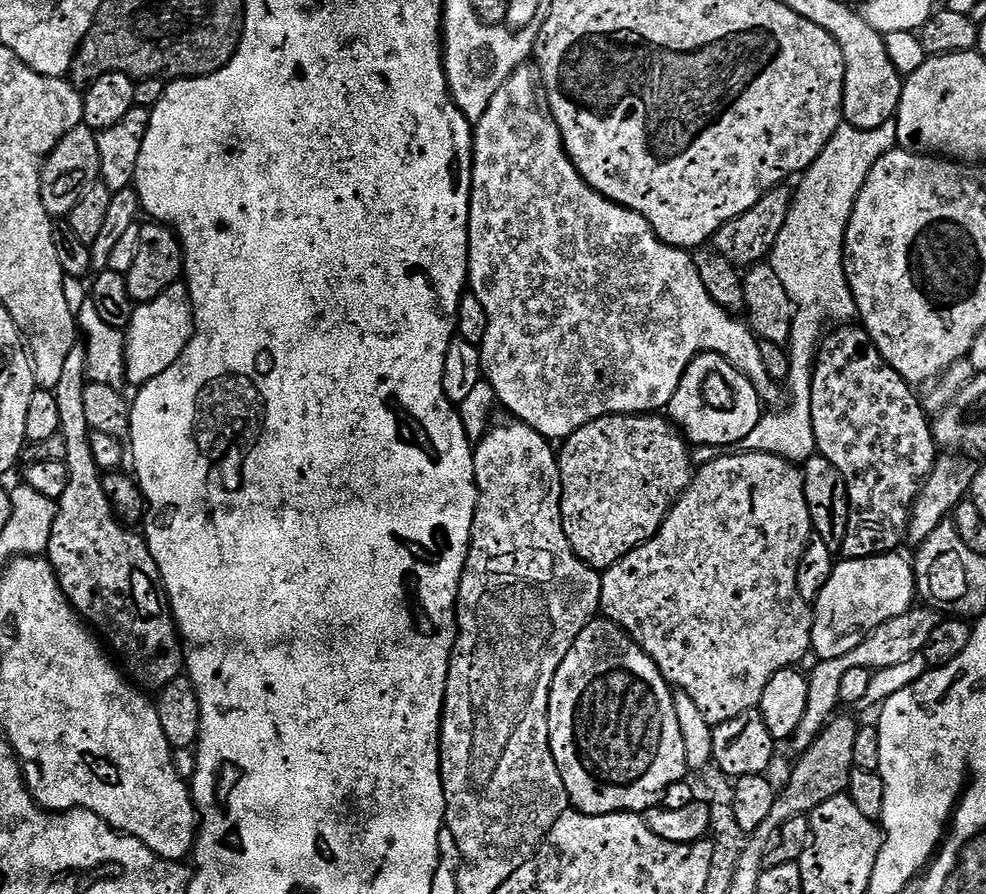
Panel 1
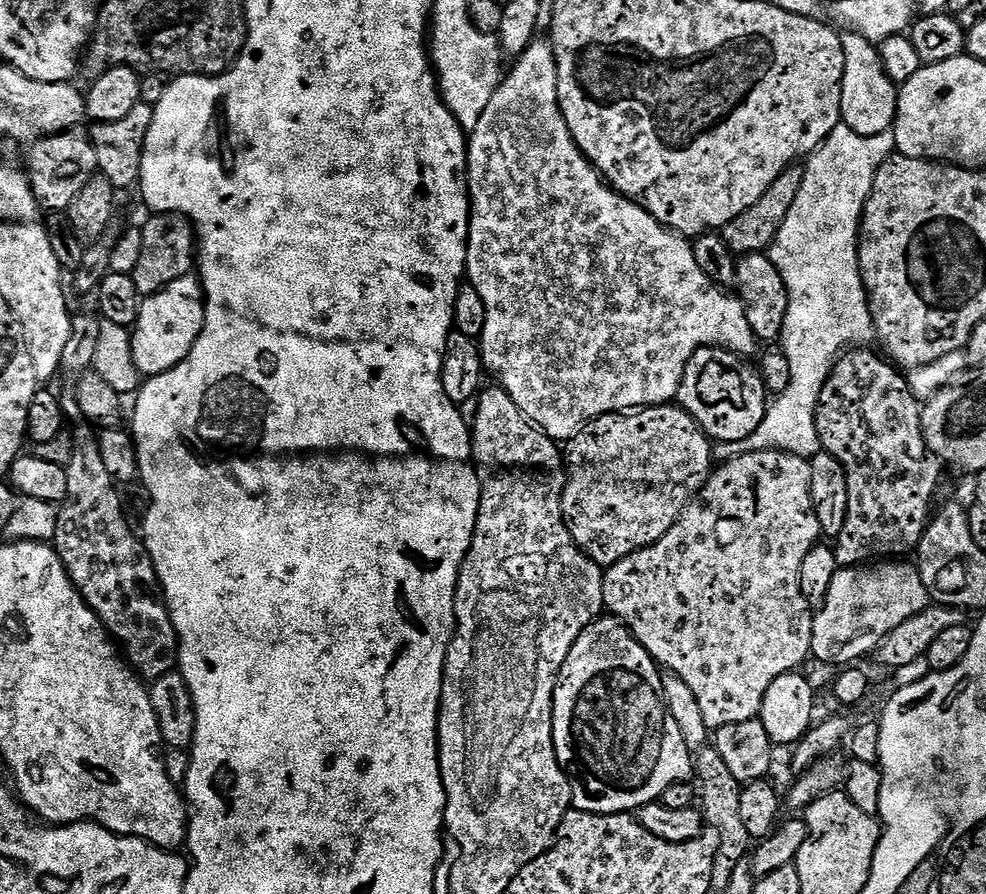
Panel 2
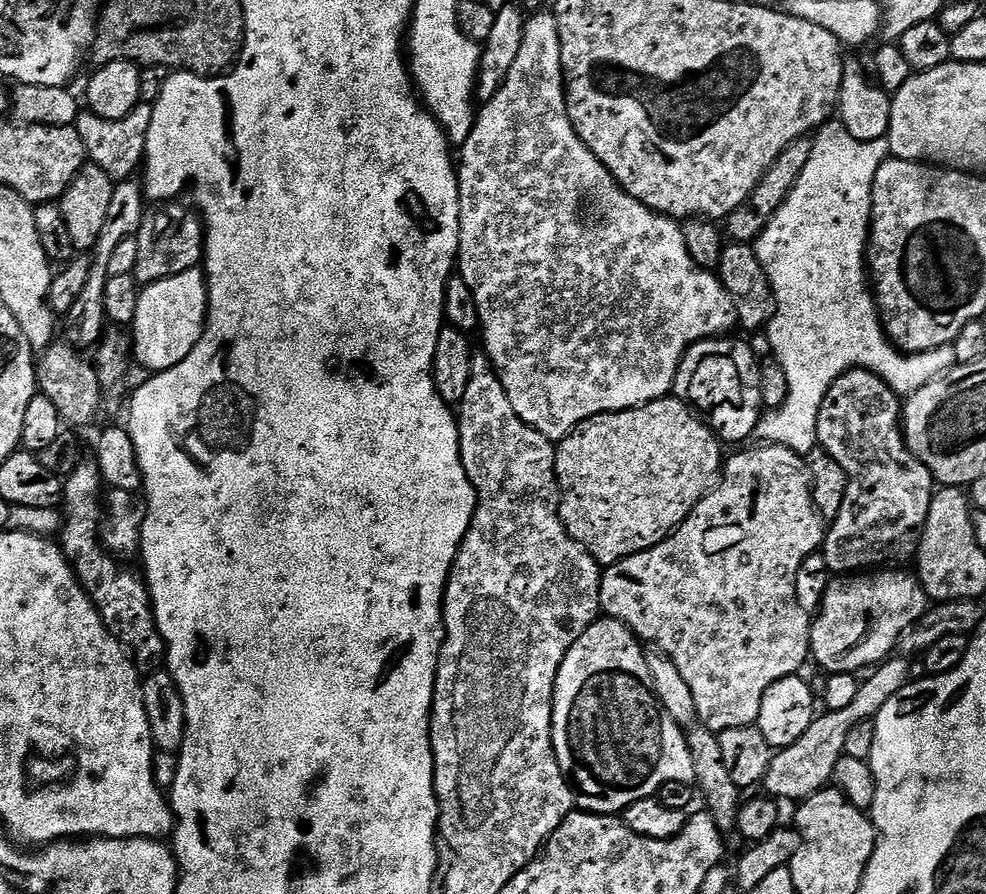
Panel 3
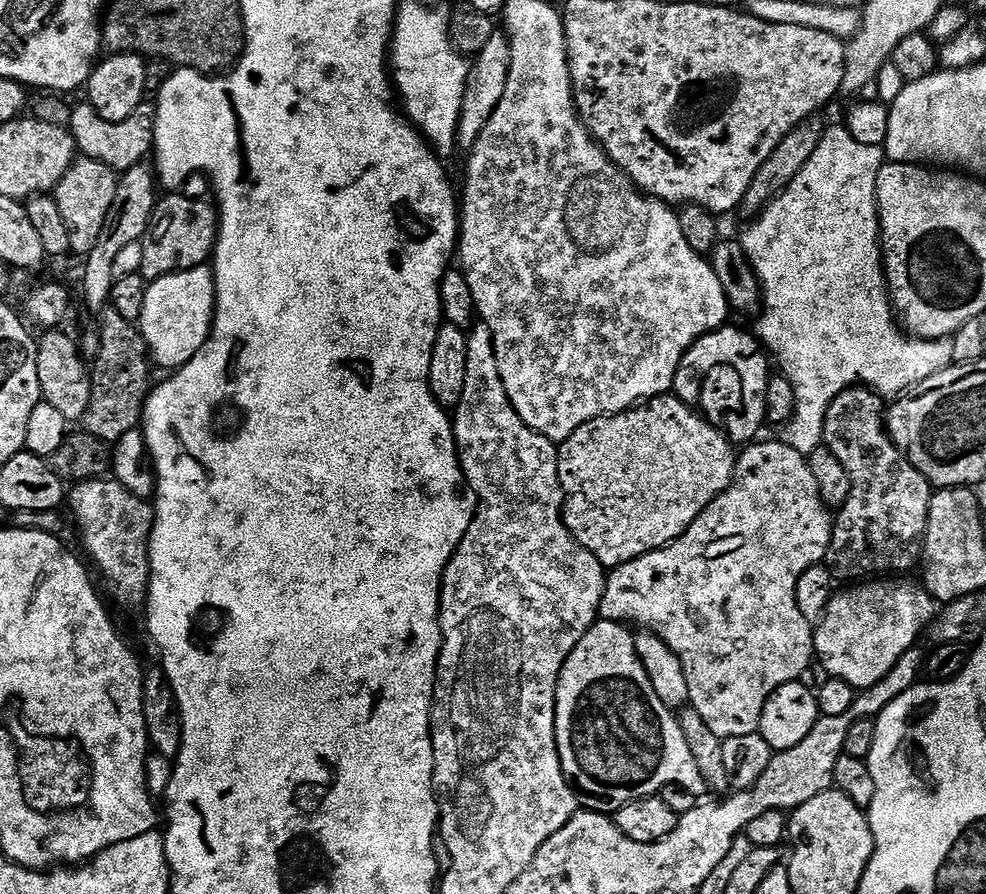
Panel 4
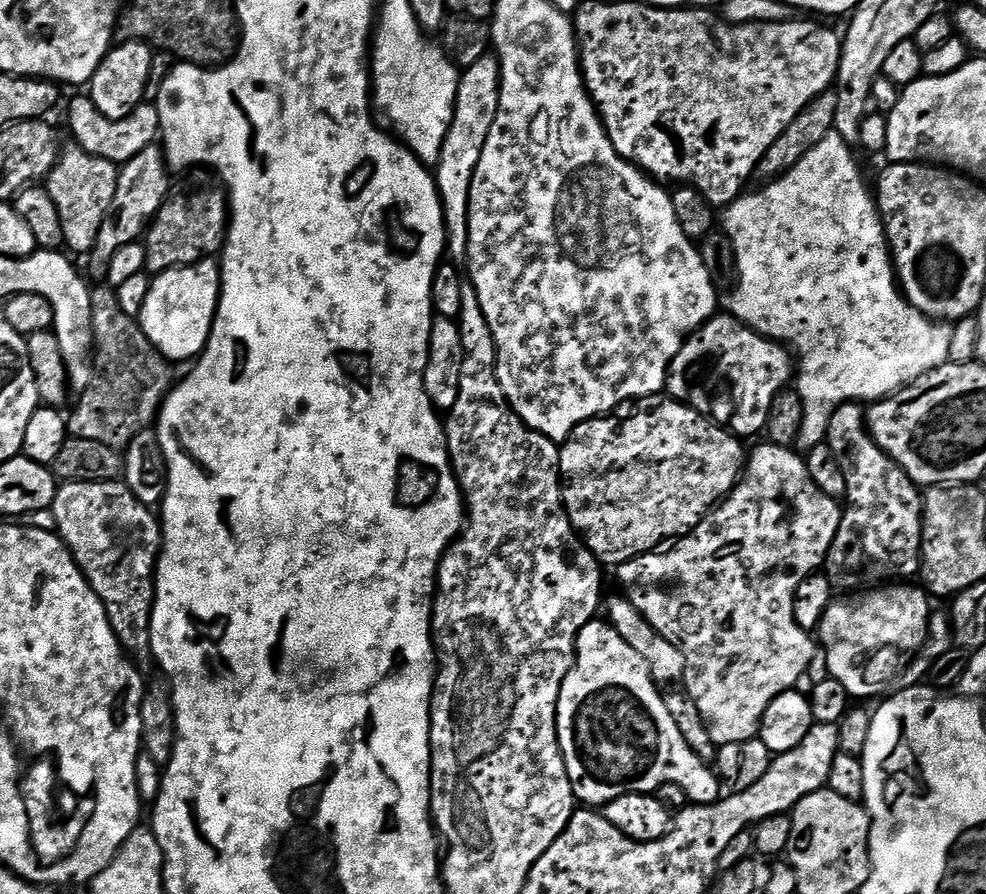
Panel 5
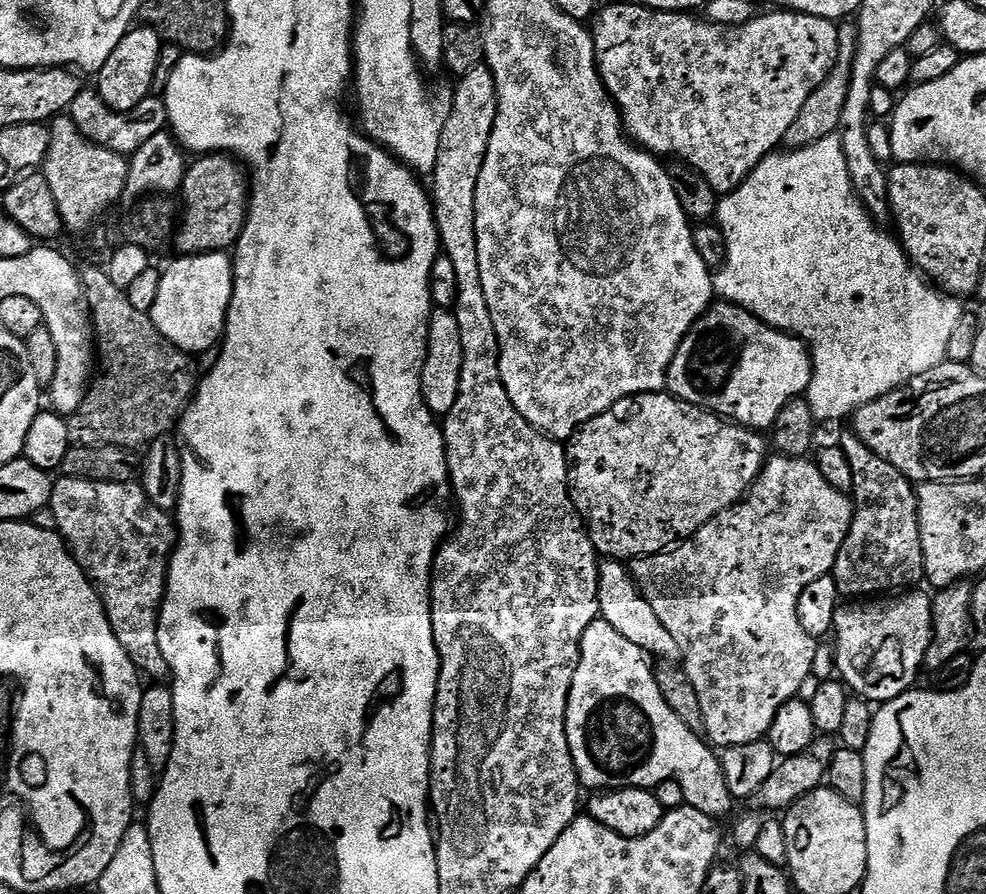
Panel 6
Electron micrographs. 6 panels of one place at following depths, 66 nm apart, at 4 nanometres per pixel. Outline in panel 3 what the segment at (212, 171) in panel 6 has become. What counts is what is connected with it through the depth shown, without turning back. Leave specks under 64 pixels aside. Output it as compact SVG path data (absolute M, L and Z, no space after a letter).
M168 202L163 206L153 207L156 209L153 212L151 209L145 215L142 226L135 234L134 238L138 242L138 262L134 262L132 275L141 286L162 282L162 278L174 278L174 274L182 274L191 268L201 267L204 259L204 221L199 211L191 207L188 209L186 205L180 203L184 202Z

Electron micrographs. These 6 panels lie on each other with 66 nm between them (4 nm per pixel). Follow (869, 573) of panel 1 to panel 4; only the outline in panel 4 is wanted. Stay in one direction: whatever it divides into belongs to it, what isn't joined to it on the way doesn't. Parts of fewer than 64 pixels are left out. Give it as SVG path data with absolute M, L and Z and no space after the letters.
M880 578L875 581L876 588L848 586L844 596L837 595L834 602L829 603L826 618L818 624L818 664L828 668L829 677L846 682L857 690L872 688L874 682L882 682L882 678L890 674L902 654L917 647L916 636L923 632L925 635L934 619L934 601L923 586L908 579L912 578Z

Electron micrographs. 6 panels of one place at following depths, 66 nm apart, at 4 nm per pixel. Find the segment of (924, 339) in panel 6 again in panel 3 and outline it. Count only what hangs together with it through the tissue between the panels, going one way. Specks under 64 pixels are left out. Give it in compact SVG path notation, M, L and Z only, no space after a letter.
M839 122L825 124L823 128L815 133L814 139L812 140L812 149L810 150L810 162L806 162L806 170L802 170L802 174L798 178L794 190L790 190L790 194L786 198L786 202L782 202L778 214L774 214L774 218L770 218L766 230L762 230L760 237L754 241L754 247L758 254L758 262L762 262L762 270L766 270L766 278L772 287L772 298L774 301L772 319L766 325L768 344L772 347L771 355L782 366L782 370L786 370L786 382L790 382L790 394L786 394L786 402L782 402L780 408L765 411L756 423L755 439L760 439L757 441L763 442L765 445L778 444L782 448L794 450L802 457L807 457L808 453L814 451L818 446L816 438L816 431L818 430L818 410L822 406L822 402L826 398L830 386L834 386L834 382L843 372L848 372L852 368L865 368L867 372L875 372L877 376L883 378L895 390L897 396L907 398L913 396L918 390L922 390L922 386L926 386L934 378L944 375L944 373L955 368L957 365L955 350L951 344L947 344L941 348L935 348L929 352L913 352L909 354L900 351L889 340L888 334L885 332L884 325L880 319L880 309L876 306L876 298L873 289L870 287L870 273L866 267L866 253L868 251L868 229L872 227L874 174L878 174L878 166L882 166L882 162L889 159L889 156L890 149L887 139L875 140L874 142L862 142L858 138L851 136L844 129L844 125Z

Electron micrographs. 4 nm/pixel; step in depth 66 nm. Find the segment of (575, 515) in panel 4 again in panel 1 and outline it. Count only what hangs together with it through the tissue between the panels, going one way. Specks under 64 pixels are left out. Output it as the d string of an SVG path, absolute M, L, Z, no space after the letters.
M609 414L592 420L563 441L558 459L562 486L560 513L564 533L572 553L597 570L611 568L638 545L647 542L662 526L668 511L686 491L694 475L689 441L675 424L660 414Z

